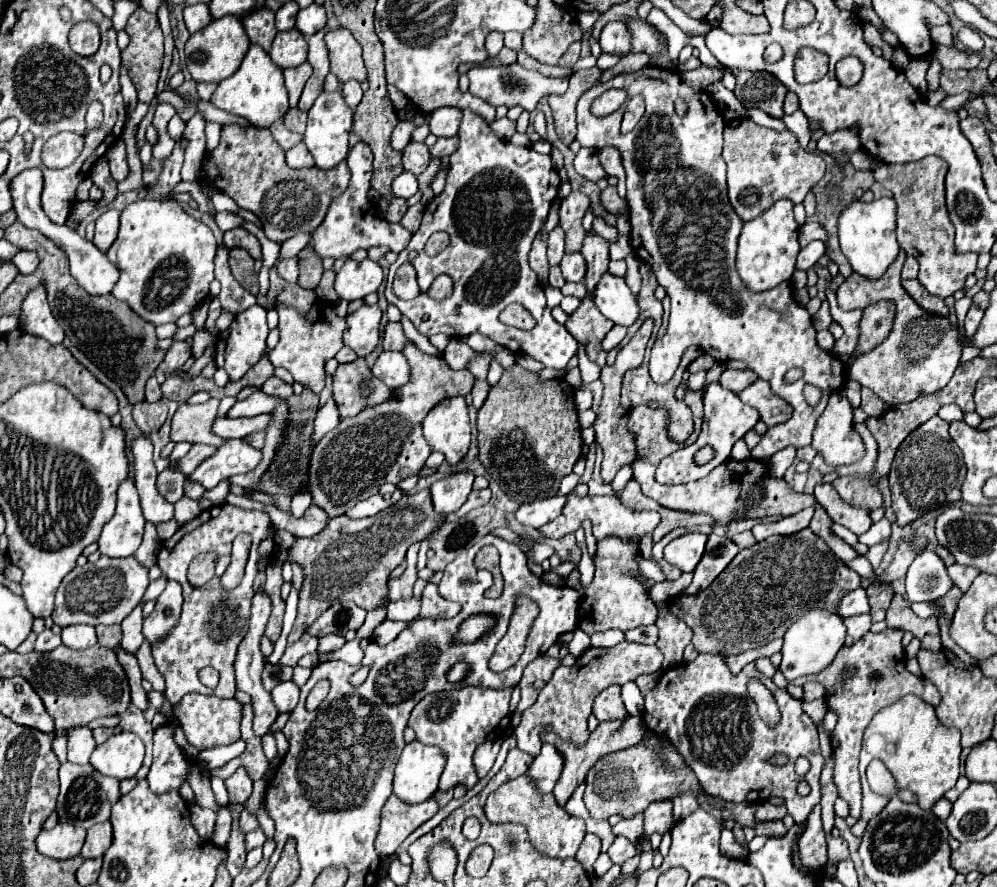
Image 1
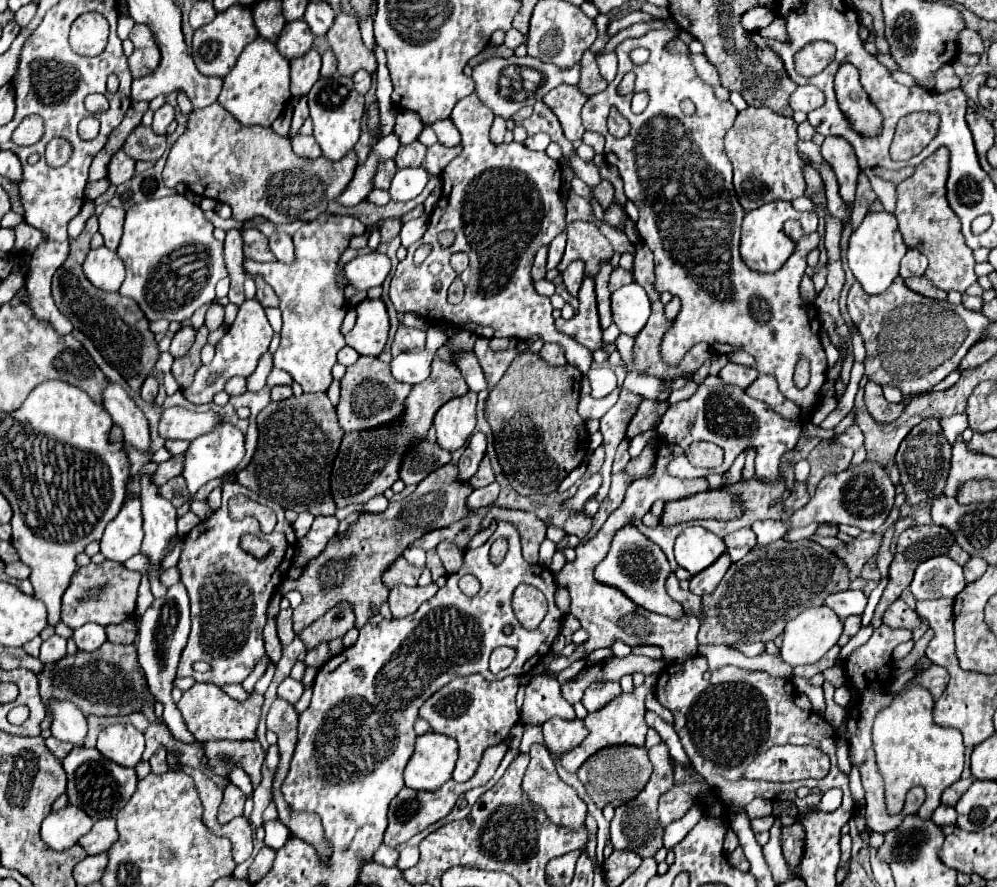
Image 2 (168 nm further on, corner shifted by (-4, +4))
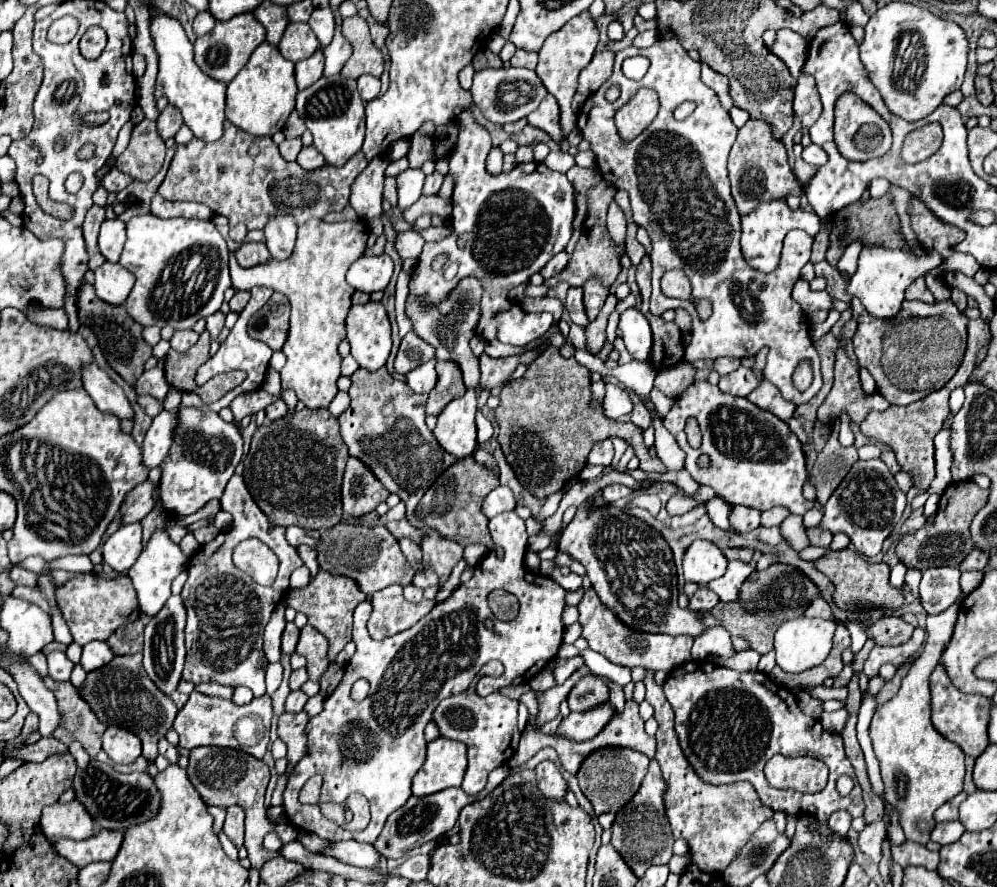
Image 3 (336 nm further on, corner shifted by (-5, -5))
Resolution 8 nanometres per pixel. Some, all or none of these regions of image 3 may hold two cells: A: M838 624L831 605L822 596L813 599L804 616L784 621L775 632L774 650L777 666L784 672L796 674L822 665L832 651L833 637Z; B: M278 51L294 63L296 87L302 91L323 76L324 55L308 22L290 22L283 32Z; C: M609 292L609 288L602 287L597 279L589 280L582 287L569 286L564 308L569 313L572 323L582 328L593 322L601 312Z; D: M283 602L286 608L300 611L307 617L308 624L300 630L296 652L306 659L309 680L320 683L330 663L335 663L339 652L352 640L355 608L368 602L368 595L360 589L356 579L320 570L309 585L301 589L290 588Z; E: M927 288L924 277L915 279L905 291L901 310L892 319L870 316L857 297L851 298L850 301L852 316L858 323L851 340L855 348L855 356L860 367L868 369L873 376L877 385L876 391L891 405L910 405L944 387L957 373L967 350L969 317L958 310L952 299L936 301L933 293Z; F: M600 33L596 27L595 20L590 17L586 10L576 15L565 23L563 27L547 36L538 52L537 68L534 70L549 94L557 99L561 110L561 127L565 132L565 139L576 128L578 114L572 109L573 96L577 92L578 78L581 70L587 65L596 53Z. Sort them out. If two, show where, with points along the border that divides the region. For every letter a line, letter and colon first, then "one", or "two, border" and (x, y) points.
A: two, border (804, 616), (828, 618), (838, 623)
B: two, border (320, 48), (307, 58), (298, 60), (294, 64)
C: two, border (582, 287), (584, 311), (589, 321)
D: two, border (307, 624), (310, 624), (328, 639), (329, 643), (326, 654), (330, 662)
E: two, border (904, 300), (918, 299), (930, 303), (936, 302)
F: one

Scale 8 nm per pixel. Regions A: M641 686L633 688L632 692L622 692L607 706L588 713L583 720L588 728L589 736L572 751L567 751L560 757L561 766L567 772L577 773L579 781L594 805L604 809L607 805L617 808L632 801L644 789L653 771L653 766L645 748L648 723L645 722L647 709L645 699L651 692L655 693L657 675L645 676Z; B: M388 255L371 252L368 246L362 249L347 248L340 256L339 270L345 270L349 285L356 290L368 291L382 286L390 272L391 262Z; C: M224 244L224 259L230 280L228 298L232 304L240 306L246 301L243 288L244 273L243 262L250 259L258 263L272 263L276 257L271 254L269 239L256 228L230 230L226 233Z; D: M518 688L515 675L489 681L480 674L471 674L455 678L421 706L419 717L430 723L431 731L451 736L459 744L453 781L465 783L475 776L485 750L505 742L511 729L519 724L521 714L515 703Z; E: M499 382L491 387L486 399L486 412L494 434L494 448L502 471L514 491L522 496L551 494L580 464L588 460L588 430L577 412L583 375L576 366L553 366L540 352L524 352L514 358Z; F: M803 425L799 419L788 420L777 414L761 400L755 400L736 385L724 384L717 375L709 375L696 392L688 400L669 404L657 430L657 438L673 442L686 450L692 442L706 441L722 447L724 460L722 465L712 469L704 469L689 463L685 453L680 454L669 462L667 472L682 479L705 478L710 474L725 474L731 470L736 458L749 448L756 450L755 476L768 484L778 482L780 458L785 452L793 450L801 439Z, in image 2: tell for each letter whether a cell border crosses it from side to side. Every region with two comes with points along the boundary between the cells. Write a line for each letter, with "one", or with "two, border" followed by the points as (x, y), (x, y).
A: two, border (643, 746), (631, 744), (606, 745), (595, 751), (577, 769), (577, 772)
B: two, border (370, 252), (353, 257), (343, 266), (343, 269)
C: two, border (241, 230), (242, 245), (244, 259)
D: one
E: one
F: one

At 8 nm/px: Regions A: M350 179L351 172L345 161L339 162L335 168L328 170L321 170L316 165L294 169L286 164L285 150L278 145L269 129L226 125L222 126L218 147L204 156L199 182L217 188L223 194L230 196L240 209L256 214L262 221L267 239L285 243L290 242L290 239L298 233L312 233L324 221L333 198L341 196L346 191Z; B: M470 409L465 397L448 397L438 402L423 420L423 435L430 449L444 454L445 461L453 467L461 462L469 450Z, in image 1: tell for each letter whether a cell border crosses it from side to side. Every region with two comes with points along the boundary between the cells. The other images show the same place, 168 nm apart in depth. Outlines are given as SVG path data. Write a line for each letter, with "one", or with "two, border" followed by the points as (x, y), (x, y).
A: one
B: one

